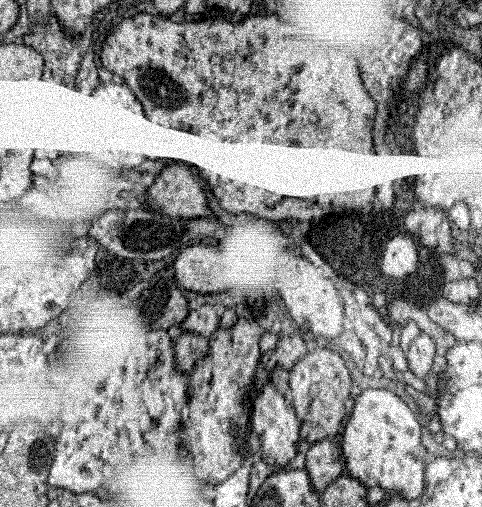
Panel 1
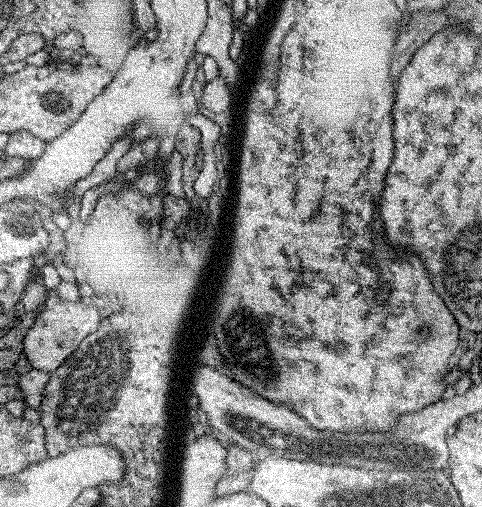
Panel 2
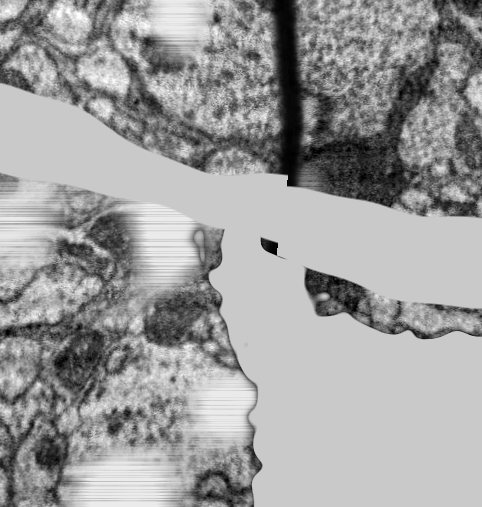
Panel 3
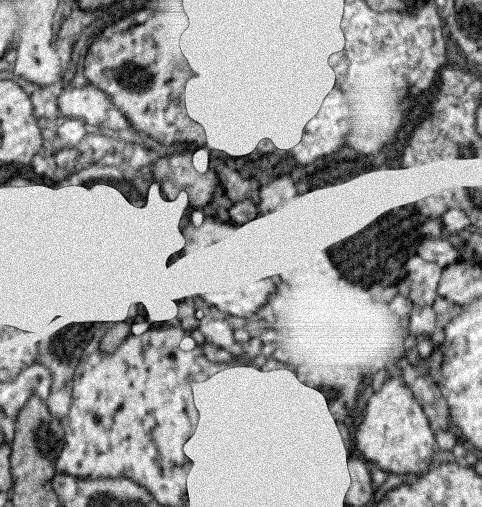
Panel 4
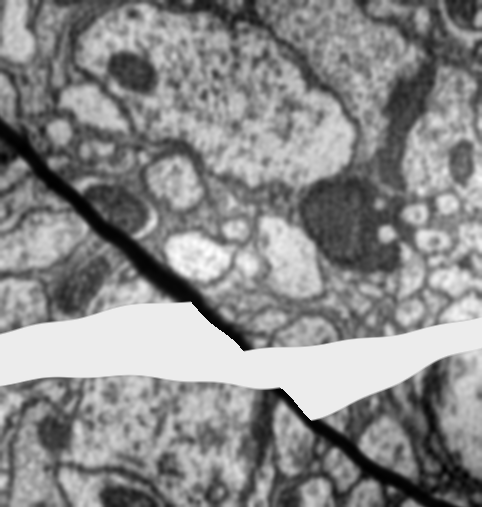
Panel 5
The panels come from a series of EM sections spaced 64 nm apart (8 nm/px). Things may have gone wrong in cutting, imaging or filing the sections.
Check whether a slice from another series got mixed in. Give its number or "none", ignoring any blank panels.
2

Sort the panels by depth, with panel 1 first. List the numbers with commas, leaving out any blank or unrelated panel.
1, 5, 4, 3

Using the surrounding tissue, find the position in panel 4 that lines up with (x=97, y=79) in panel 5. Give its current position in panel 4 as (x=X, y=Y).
(x=109, y=89)

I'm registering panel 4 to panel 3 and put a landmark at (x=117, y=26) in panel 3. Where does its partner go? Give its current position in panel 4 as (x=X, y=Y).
(x=87, y=56)

